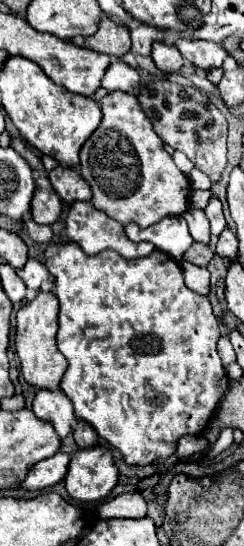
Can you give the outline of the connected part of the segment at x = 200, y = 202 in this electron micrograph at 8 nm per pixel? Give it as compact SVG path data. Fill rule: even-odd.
M194 190L192 196L190 196L190 204L192 204L194 208L206 208L210 196L212 196L210 190Z

